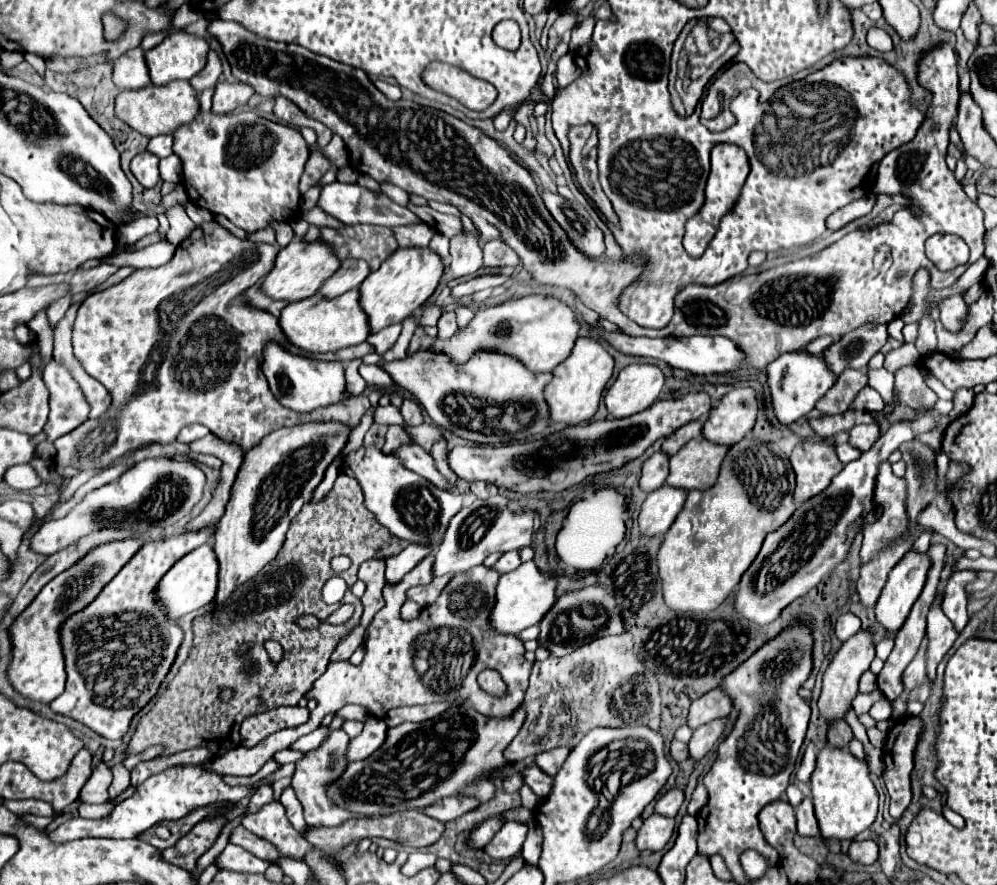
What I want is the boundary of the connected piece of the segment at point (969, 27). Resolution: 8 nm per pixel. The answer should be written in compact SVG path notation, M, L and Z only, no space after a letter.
M969 2L965 14L963 14L963 20L961 20L961 30L965 34L965 38L973 44L977 44L977 30L979 30L979 24L981 24L981 14L975 6L975 2Z

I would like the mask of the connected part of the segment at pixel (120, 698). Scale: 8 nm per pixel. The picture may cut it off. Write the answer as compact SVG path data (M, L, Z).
M217 524L195 530L195 532L185 530L165 540L145 542L141 552L137 552L137 556L133 556L133 560L129 560L129 564L125 564L125 568L103 588L101 596L97 596L97 600L89 604L89 608L73 614L63 624L61 644L63 644L65 664L67 664L67 686L65 686L65 692L51 702L53 712L79 720L85 726L89 726L93 732L111 740L121 740L127 734L127 728L131 726L133 716L139 710L143 710L151 702L151 698L157 694L183 642L183 628L177 622L171 622L165 610L157 604L155 592L157 592L159 580L179 558L183 558L187 552L195 550L197 546L205 544L209 536L213 536L215 528Z

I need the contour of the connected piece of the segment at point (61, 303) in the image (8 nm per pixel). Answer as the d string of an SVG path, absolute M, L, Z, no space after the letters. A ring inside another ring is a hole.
M63 296L63 298L59 298L57 302L52 304L47 309L47 317L48 321L52 328L55 328L57 322L63 318L63 314L65 314L65 310L69 308L69 304L71 304L71 296Z

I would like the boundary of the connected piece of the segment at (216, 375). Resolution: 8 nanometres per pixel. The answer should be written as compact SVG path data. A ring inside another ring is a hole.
M205 222L205 224L199 224L195 226L195 230L177 246L175 250L175 256L159 266L159 268L139 268L135 270L129 278L125 278L123 282L103 290L103 292L97 292L93 296L89 296L79 312L77 312L77 320L73 324L73 354L75 358L81 362L81 366L85 368L85 372L89 376L93 376L97 382L101 382L107 392L111 394L111 410L109 410L109 416L101 418L101 420L85 420L79 428L63 434L61 438L55 440L55 448L57 448L57 460L65 466L65 464L77 464L79 470L101 470L101 468L107 468L109 464L113 464L117 458L121 458L123 454L131 452L131 450L137 450L145 444L155 444L155 442L175 442L179 430L183 426L189 426L189 424L203 424L207 426L217 438L221 440L227 440L227 442L235 442L243 448L243 452L247 452L249 448L253 448L255 444L261 442L263 436L267 436L269 432L277 430L277 428L283 428L283 426L295 426L295 424L305 424L305 422L315 422L315 420L339 420L343 424L349 424L351 428L355 428L363 416L365 410L369 410L369 400L345 400L345 402L339 402L339 404L333 404L333 406L327 406L327 408L319 408L319 410L313 410L313 412L295 412L295 410L289 410L285 406L281 406L275 396L271 394L269 390L269 384L265 380L265 374L261 372L261 350L267 342L277 342L281 344L283 348L289 346L289 340L285 340L285 334L281 332L281 326L279 326L279 318L265 312L265 310L259 310L259 308L253 308L251 304L247 304L245 300L245 290L253 284L257 284L259 280L263 280L267 276L267 272L273 268L275 264L275 258L277 258L277 246L273 244L263 244L263 242L251 242L249 238L245 240L239 240L235 238L229 230L225 230L223 226L215 224L215 222ZM175 378L207 378L207 388L201 388L197 386L197 380L191 382L189 388L183 388L183 384Z

